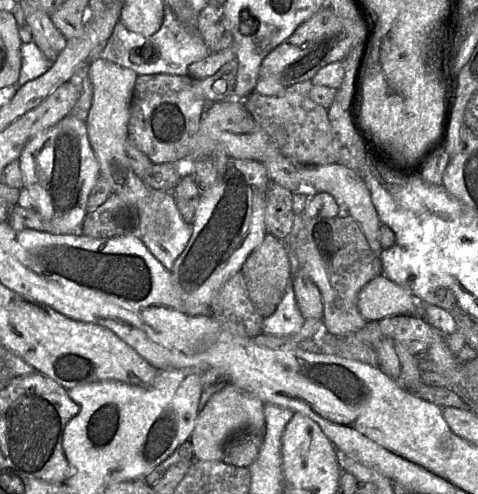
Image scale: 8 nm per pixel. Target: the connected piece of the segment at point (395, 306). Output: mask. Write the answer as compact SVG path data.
M384 275L362 288L358 295L358 309L367 322L398 315L425 318L425 303Z

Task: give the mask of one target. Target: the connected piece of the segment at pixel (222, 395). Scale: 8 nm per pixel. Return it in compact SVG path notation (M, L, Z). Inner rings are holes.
M228 382L210 397L198 414L194 430L188 440L193 445L196 460L224 461L224 448L228 440L242 429L265 434L264 403L255 395Z

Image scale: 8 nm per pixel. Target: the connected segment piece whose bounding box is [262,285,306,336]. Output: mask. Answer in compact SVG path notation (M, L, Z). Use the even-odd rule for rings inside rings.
M290 285L276 310L269 317L264 318L262 332L272 336L296 335L302 329L305 321Z

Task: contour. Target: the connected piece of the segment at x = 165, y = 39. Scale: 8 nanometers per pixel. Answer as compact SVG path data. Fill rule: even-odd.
M165 13L161 28L155 34L145 37L140 33L130 30L119 22L115 25L106 47L98 57L123 68L131 69L137 75L173 74L189 76L189 65L207 57L209 51L200 36L195 33L187 33L187 35L177 37L177 35L168 31L168 28L164 24Z

